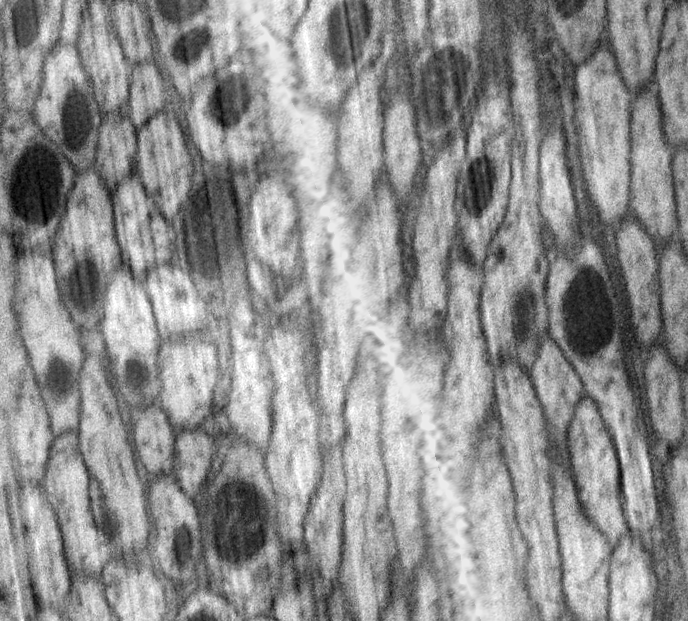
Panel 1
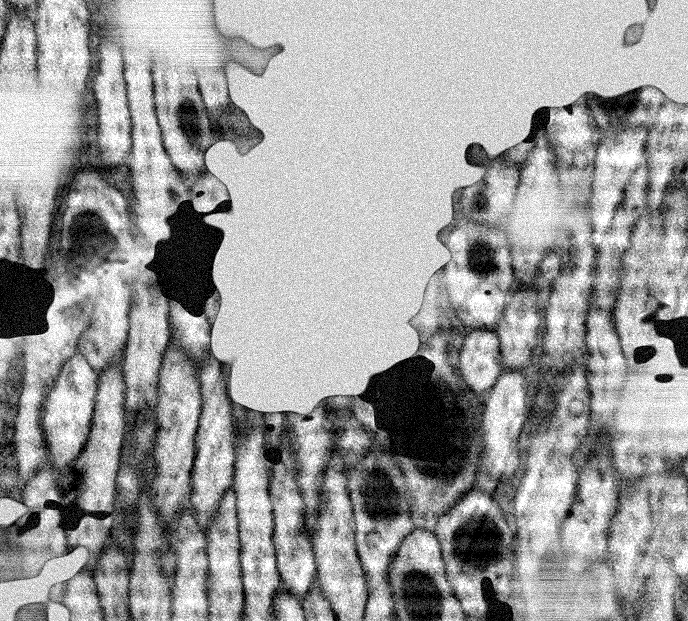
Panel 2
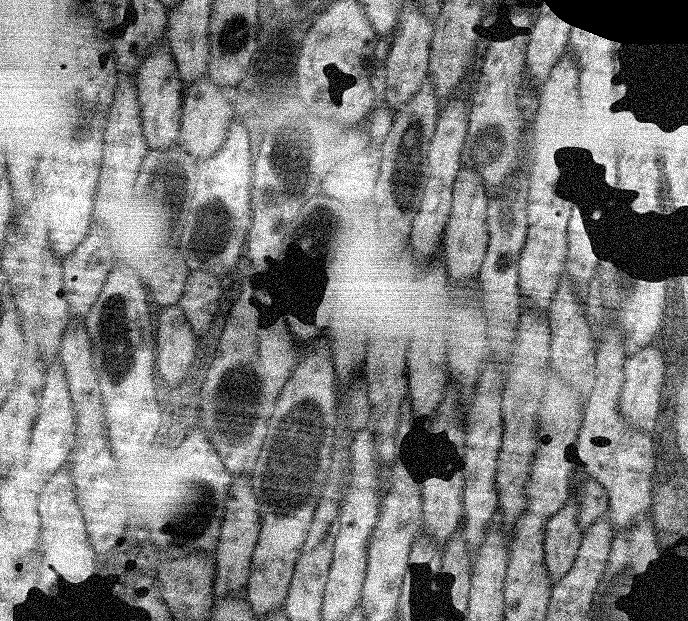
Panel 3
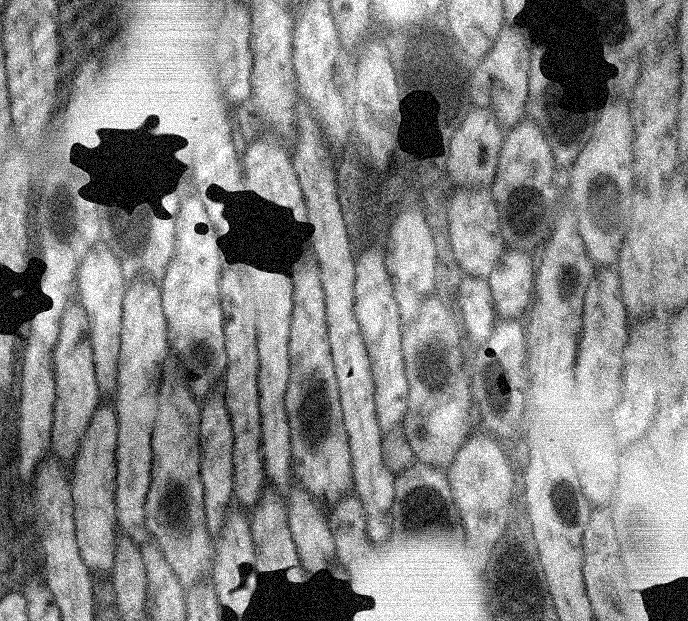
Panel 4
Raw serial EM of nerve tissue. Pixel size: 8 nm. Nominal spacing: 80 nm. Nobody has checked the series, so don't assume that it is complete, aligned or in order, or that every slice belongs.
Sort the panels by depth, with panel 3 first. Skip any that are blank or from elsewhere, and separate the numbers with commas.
3, 2, 1, 4

